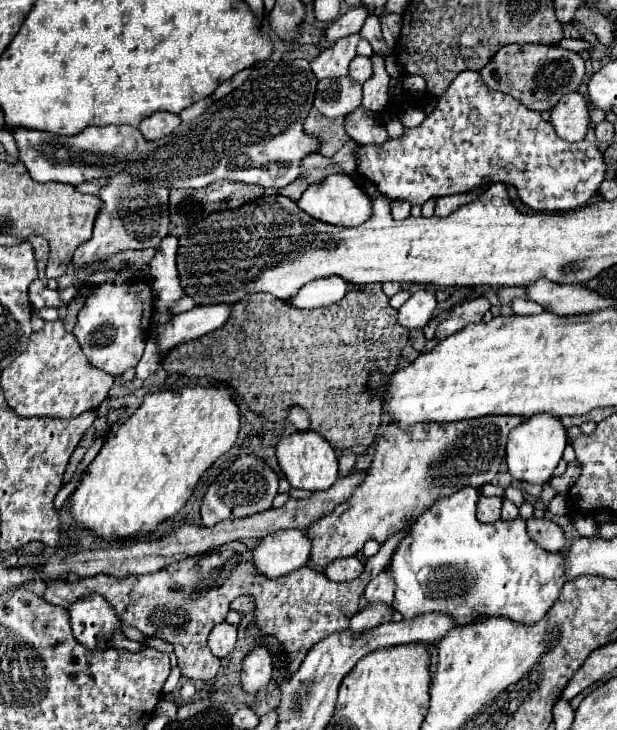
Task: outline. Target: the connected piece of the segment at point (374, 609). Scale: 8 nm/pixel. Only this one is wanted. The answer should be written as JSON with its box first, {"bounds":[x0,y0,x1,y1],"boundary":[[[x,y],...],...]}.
{"bounds":[350,604,392,632],"boundary":[[[378,604],[366,606],[366,608],[362,608],[362,610],[350,620],[350,630],[352,630],[352,632],[370,630],[370,626],[374,626],[374,624],[372,624],[372,618],[380,618],[380,614],[390,614],[390,612],[392,612],[390,606],[378,606]]]}

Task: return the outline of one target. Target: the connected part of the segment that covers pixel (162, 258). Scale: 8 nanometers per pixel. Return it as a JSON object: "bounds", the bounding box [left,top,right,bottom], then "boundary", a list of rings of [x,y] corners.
{"bounds":[150,232,182,324],"boundary":[[[168,232],[166,238],[158,244],[158,252],[150,260],[150,278],[152,278],[152,292],[154,292],[154,308],[156,308],[156,322],[164,324],[172,316],[166,314],[168,306],[182,298],[182,286],[176,270],[176,248],[178,238]]]}

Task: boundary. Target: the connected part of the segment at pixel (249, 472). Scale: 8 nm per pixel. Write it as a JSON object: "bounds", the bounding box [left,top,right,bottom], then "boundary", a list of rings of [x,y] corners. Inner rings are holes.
{"bounds":[200,456,278,526],"boundary":[[[242,456],[230,468],[222,470],[218,478],[208,486],[200,506],[202,524],[214,526],[216,522],[226,518],[244,518],[244,516],[264,512],[272,508],[272,500],[276,492],[278,492],[278,474],[262,458]]]}

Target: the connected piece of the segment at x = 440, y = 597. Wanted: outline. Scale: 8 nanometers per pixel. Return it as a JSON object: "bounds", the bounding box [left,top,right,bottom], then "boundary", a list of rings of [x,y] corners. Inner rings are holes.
{"bounds":[390,488,568,626],"boundary":[[[462,488],[458,490],[456,494],[452,494],[450,498],[440,498],[428,512],[424,512],[422,516],[418,516],[414,522],[412,522],[412,530],[410,534],[400,542],[392,562],[390,562],[390,574],[392,578],[396,580],[396,592],[394,592],[394,602],[392,602],[392,608],[400,614],[404,614],[404,618],[414,618],[418,614],[426,614],[426,612],[440,612],[440,614],[450,614],[450,618],[456,618],[456,622],[460,626],[466,626],[466,624],[472,624],[476,622],[478,618],[482,616],[504,616],[504,618],[510,618],[512,622],[518,622],[518,624],[534,624],[538,620],[542,620],[542,616],[546,616],[546,612],[550,610],[550,606],[554,606],[554,602],[558,600],[558,594],[564,586],[564,582],[568,580],[566,578],[566,572],[564,572],[564,566],[566,566],[566,556],[562,552],[548,552],[548,550],[542,550],[526,532],[526,522],[516,516],[514,520],[498,520],[494,524],[482,524],[476,520],[476,504],[478,504],[478,498],[480,498],[480,492],[476,488]]]}

